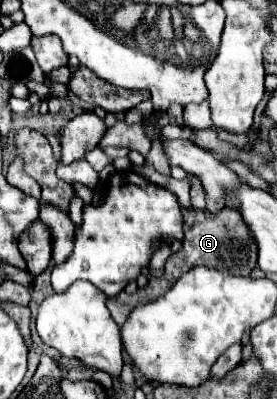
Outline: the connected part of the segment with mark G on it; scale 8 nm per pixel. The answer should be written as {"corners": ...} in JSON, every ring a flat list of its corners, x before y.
{"corners":[[223,208,219,214,209,214,205,212,197,212,197,210,183,210,183,218,185,218,185,238,183,238,183,248,177,254,171,254,167,264,165,264,165,274,161,278,149,278,149,284,143,290,137,290,135,294,117,294,113,298,107,298,107,308,111,312,111,318,123,326,123,322,127,320,129,312,137,306,137,304,147,304,157,300,159,296,163,296,185,272,189,272,195,266,217,266,217,268,225,268,231,274,249,274,255,266,257,266,257,244,253,242,253,238,249,238,247,226,241,218,241,214,237,214,237,210,233,208]]}

